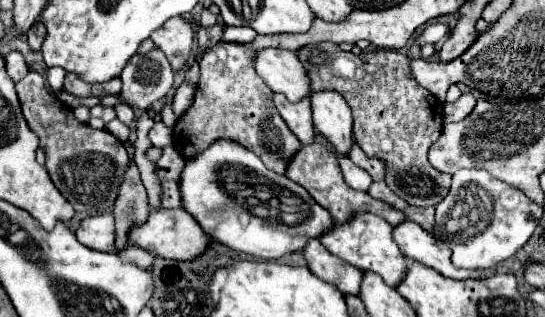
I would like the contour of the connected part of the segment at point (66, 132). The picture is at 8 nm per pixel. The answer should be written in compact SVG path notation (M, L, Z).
M30 71L16 83L22 113L32 131L40 137L40 147L46 151L46 169L58 191L72 203L78 213L100 215L112 209L120 185L124 181L128 153L122 141L118 141L106 129L98 131L80 123L72 109L50 95L44 77L38 71Z

